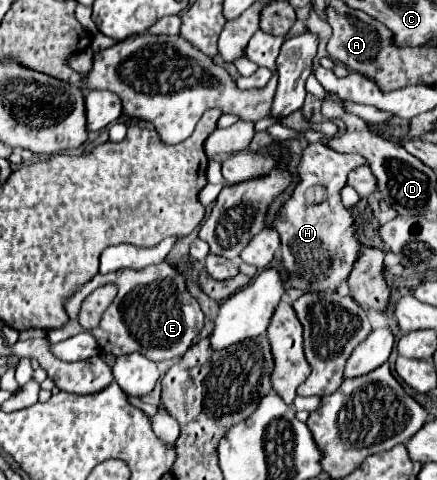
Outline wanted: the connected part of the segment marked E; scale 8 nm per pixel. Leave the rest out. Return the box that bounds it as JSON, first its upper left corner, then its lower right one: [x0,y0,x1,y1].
[48,262,204,362]

